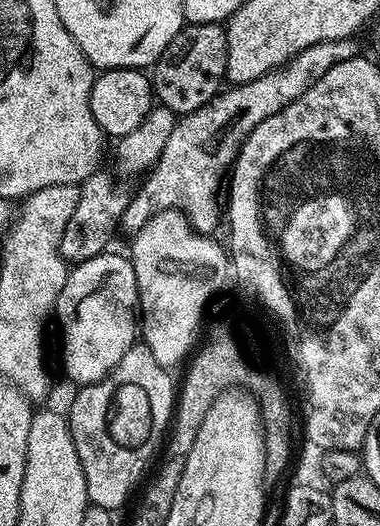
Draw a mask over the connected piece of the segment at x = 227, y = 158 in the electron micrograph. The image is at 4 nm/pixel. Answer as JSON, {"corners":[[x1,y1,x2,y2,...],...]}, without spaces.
{"corners":[[356,38,332,39,319,41,303,53,299,53,283,67,255,77,255,81,247,81,240,85,230,86,218,91,207,105,189,115,180,116,171,129,171,138,163,145,163,153,159,161,144,176,141,188,125,204,125,212,121,215,120,226,135,233,152,215,159,211,182,211,189,218,189,224,200,235,212,236,213,230,223,223,223,203,217,200,217,190,222,190,223,176,237,161,241,146,247,137,267,117,287,109,291,101,303,97,327,73,327,69,335,69,339,61,358,58]]}

